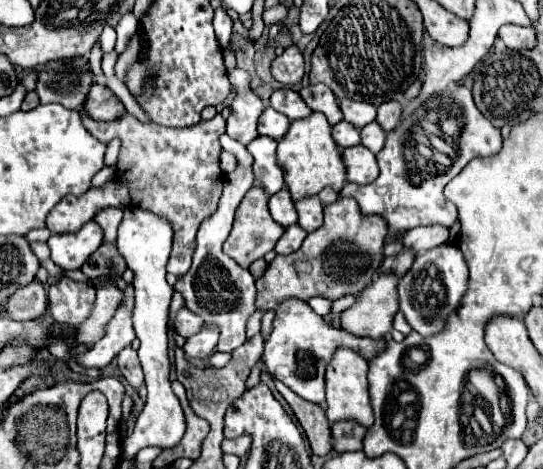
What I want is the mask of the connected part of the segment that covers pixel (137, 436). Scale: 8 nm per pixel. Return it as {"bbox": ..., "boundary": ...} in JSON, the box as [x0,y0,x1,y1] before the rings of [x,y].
{"bbox":[117,207,185,449],"boundary":[[[127,207],[125,217],[119,225],[117,235],[117,249],[123,255],[127,267],[135,273],[133,289],[135,289],[135,309],[133,309],[133,327],[141,341],[139,347],[139,361],[143,365],[145,373],[145,385],[147,385],[147,401],[143,411],[137,417],[133,433],[123,441],[125,445],[137,445],[137,447],[151,447],[157,445],[161,449],[173,447],[181,441],[185,435],[185,415],[179,405],[179,399],[175,397],[169,381],[169,357],[167,357],[167,313],[169,303],[173,295],[173,287],[167,283],[165,265],[171,253],[171,241],[173,241],[173,227],[169,219],[163,215],[139,209],[139,207]]]}

